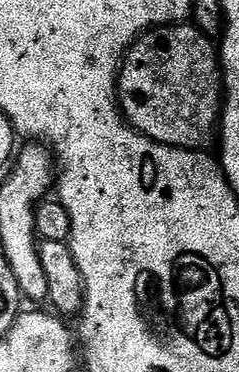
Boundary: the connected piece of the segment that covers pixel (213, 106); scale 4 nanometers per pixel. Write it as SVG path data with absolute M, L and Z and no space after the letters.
M180 22L169 24L161 28L153 28L150 32L144 32L123 57L122 65L119 69L119 82L117 85L117 95L119 106L123 113L124 120L135 128L143 136L148 136L151 140L156 140L162 144L168 144L174 148L190 148L192 150L203 146L207 139L214 137L217 132L217 125L221 119L221 105L223 102L223 70L219 62L219 50L216 41L207 35L191 22Z

